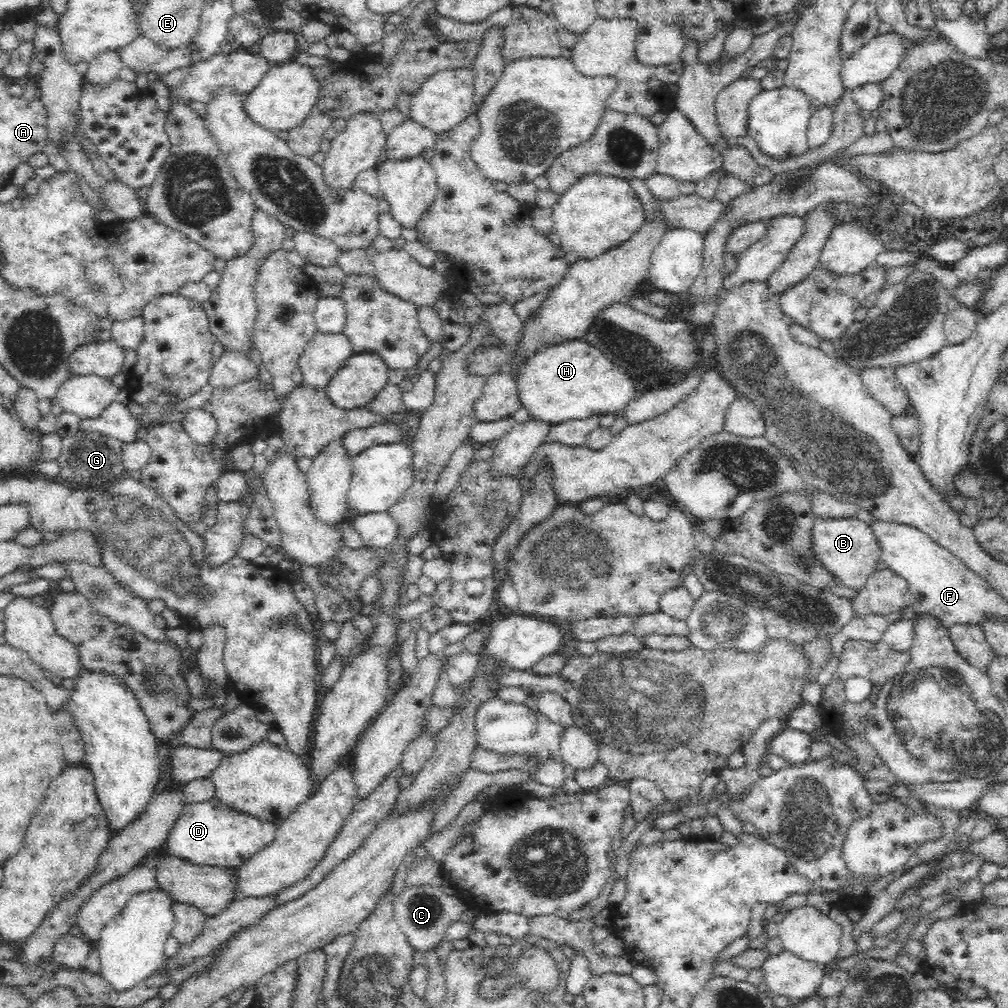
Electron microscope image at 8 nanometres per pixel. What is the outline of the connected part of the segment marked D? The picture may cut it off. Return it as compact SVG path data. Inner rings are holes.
M215 800L184 805L176 818L163 849L172 857L178 857L200 866L241 867L253 854L262 850L275 837L278 823L266 822L256 815L232 809Z

